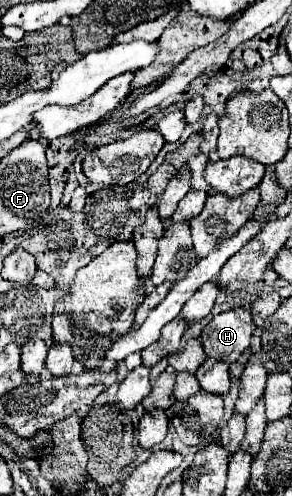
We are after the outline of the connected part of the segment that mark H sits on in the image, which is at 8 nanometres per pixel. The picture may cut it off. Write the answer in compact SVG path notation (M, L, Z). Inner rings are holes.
M233 309L213 317L213 321L201 333L201 343L207 357L231 365L249 347L253 331L255 325L251 315L247 315L243 309Z

